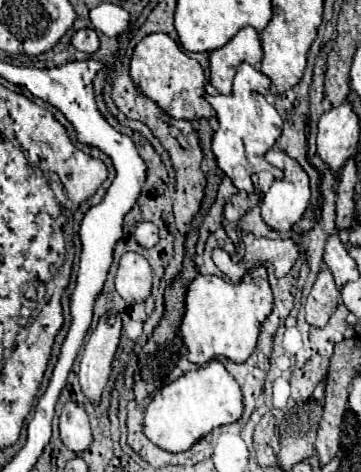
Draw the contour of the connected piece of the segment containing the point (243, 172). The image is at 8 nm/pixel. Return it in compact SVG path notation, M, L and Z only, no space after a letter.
M240 64L230 96L222 96L212 90L208 90L206 96L210 106L216 110L216 118L218 118L218 130L214 132L214 140L212 140L212 150L218 158L218 166L224 170L224 174L234 182L238 190L244 190L248 194L254 192L250 174L268 170L274 174L274 178L282 178L282 172L278 168L272 168L264 160L264 154L272 150L272 146L276 144L282 132L282 118L276 112L276 108L268 104L264 96L268 88L270 88L268 76L264 76L260 70L256 70L250 64Z

